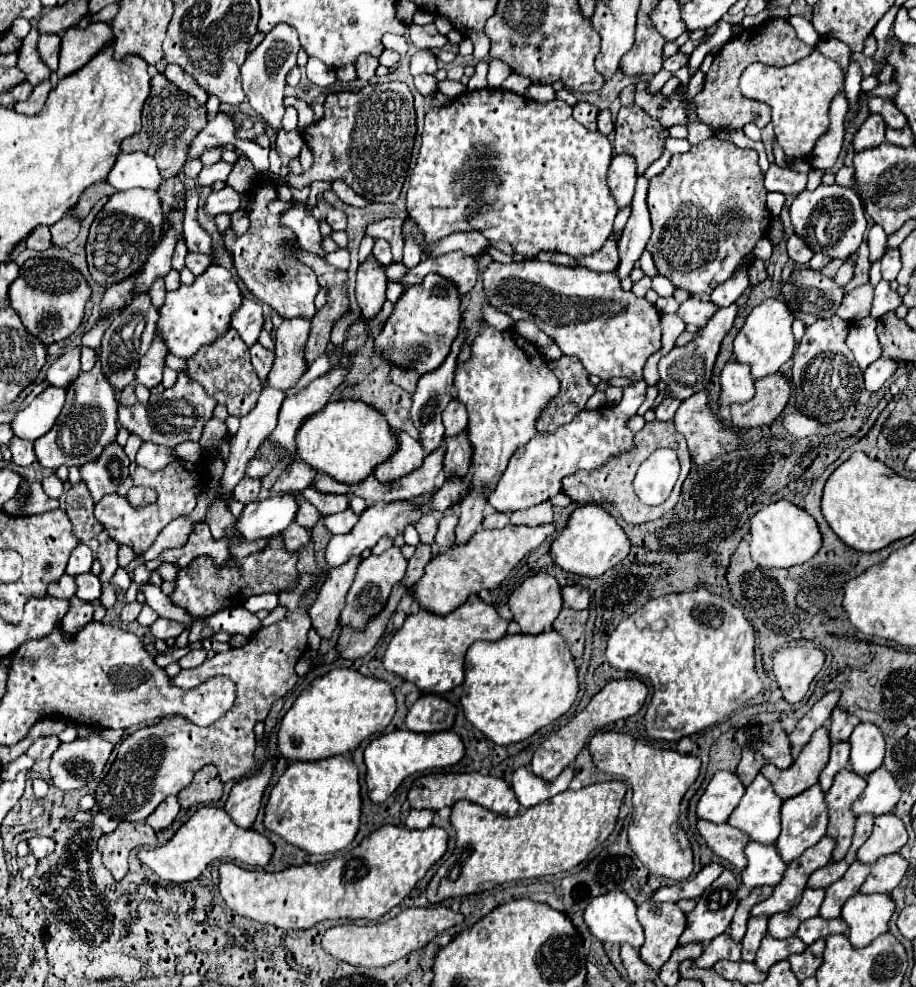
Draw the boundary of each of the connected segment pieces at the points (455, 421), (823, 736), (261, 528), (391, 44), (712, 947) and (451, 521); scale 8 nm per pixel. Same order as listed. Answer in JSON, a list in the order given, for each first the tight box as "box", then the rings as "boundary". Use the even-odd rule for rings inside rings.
[{"box":[443,399,467,437],"boundary":[[[451,399],[451,403],[445,407],[443,425],[445,425],[445,437],[453,437],[467,427],[465,407],[457,399]]]},{"box":[761,729,829,801],"boundary":[[[817,729],[811,741],[803,747],[799,759],[785,771],[777,769],[775,765],[765,765],[761,775],[769,779],[773,791],[785,801],[791,799],[817,783],[819,773],[829,761],[829,733],[827,729]]]},{"box":[237,495,297,539],"boundary":[[[273,495],[265,501],[249,503],[237,521],[237,533],[247,539],[267,539],[281,535],[297,517],[297,501],[291,495]]]},{"box":[383,35,409,55],"boundary":[[[385,35],[385,37],[383,37],[383,47],[385,47],[385,49],[391,49],[391,51],[397,51],[399,55],[405,55],[407,49],[409,49],[409,43],[407,43],[405,37]]]},{"box":[695,933,741,969],"boundary":[[[723,933],[721,937],[715,937],[713,941],[709,941],[705,945],[705,951],[703,955],[695,961],[697,967],[701,969],[711,969],[717,961],[721,959],[731,959],[731,961],[739,961],[739,949],[741,945],[733,943],[731,937],[727,933]]]},{"box":[435,511,457,549],"boundary":[[[449,511],[439,521],[439,531],[435,535],[435,543],[439,549],[449,549],[455,545],[455,525],[457,525],[457,513]]]}]

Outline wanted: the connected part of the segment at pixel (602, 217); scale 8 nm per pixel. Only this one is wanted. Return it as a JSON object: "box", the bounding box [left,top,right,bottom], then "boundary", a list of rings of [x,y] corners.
{"box":[407,89,617,257],"boundary":[[[505,89],[465,91],[463,95],[453,99],[445,109],[433,109],[425,115],[423,143],[421,143],[419,159],[417,159],[417,165],[413,169],[411,185],[407,191],[407,211],[409,211],[409,217],[417,223],[419,231],[425,233],[427,243],[439,241],[441,237],[455,233],[455,231],[479,231],[489,241],[507,241],[515,253],[521,253],[525,257],[535,255],[539,251],[561,251],[561,253],[569,253],[573,257],[587,255],[587,253],[601,249],[605,239],[611,235],[613,219],[617,215],[615,199],[611,197],[611,193],[605,185],[605,175],[607,175],[609,163],[611,163],[609,139],[603,137],[599,131],[591,133],[583,125],[579,125],[571,115],[571,107],[565,101],[537,103],[533,99],[527,99],[523,95],[517,95],[517,93],[511,93]]]}

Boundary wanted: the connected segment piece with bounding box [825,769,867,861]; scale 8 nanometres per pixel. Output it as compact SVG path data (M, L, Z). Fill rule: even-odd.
M841 769L825 793L825 803L829 809L829 829L827 837L835 837L835 849L831 861L841 861L851 845L855 815L851 813L851 803L863 793L865 779L857 777L851 769Z

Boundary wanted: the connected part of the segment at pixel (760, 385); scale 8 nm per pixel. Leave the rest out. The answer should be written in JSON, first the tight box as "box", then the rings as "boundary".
{"box":[731,375,791,429],"boundary":[[[769,375],[755,383],[755,395],[747,403],[731,405],[731,423],[739,429],[751,429],[773,423],[791,397],[791,385],[785,375]]]}

